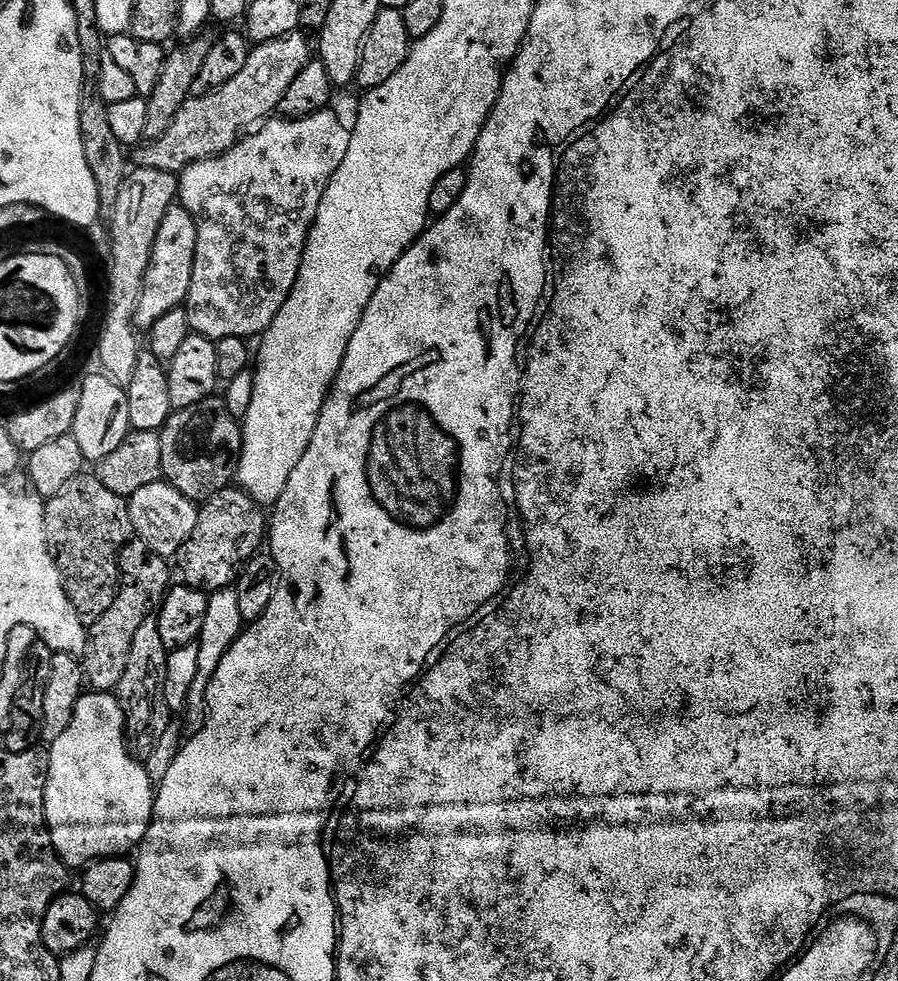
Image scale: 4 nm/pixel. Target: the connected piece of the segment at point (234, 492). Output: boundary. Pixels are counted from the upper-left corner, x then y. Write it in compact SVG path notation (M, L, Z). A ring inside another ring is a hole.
M239 486L222 489L214 498L203 501L198 514L198 526L194 526L194 534L186 538L186 542L174 564L182 575L183 583L192 588L200 588L203 592L213 593L221 588L232 588L240 579L240 572L245 564L261 551L260 543L266 540L265 509Z

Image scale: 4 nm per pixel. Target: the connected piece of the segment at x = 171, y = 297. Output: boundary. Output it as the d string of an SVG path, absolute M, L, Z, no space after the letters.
M177 202L169 206L165 216L162 218L162 226L158 226L158 238L154 238L154 246L150 254L150 266L146 270L144 288L140 292L140 301L136 307L136 327L140 330L147 330L158 322L165 314L170 314L170 310L181 307L187 301L190 282L194 274L194 254L198 250L198 226L184 205Z

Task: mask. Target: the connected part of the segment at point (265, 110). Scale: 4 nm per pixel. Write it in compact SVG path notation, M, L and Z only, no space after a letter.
M297 30L288 36L255 45L249 51L246 66L242 66L242 74L230 78L226 86L218 86L218 90L207 92L205 96L192 96L184 103L182 110L178 110L178 118L170 122L170 130L166 130L162 138L149 140L135 149L135 152L137 151L136 160L134 156L135 167L166 170L179 174L185 172L194 162L209 160L230 150L245 133L255 129L261 122L267 121L279 109L282 98L286 98L286 90L290 90L290 82L294 82L294 78L302 72L302 66L306 66L309 62L307 38L309 39L303 31Z

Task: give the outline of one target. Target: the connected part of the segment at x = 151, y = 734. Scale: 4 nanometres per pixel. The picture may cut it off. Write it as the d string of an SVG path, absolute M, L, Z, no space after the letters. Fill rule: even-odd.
M154 616L147 618L134 634L126 672L114 691L124 711L128 746L132 749L133 756L137 758L147 758L150 754L154 754L154 746L158 746L158 742L162 742L162 738L170 732L168 728L170 711L166 698L163 697L163 682L166 680L169 653L169 648L162 642L162 634L158 632L156 618Z

